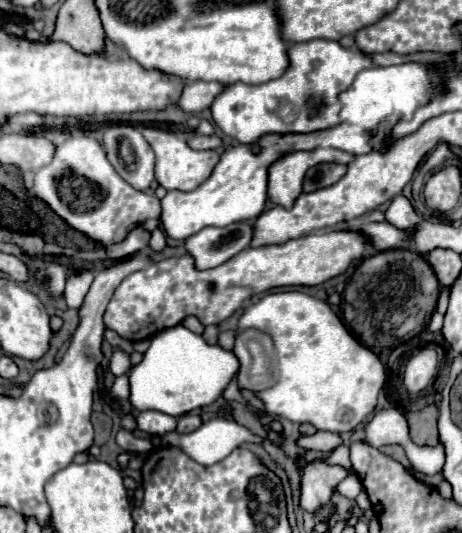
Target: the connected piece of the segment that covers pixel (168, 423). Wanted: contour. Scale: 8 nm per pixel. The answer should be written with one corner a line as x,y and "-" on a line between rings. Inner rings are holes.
144,410
136,416
136,422
138,422
138,428
146,434
168,434
168,432
174,432
176,430
176,418
174,416
168,416
164,412
158,412
158,410

